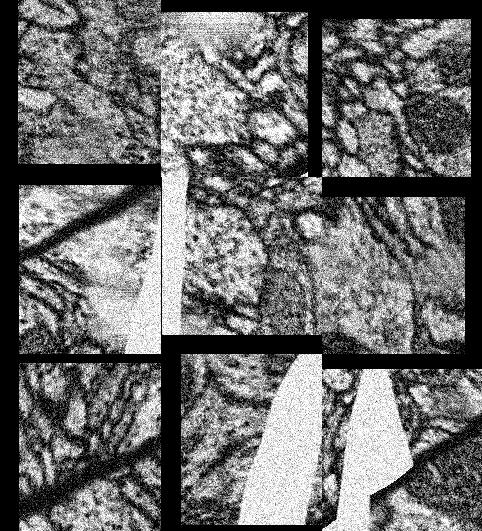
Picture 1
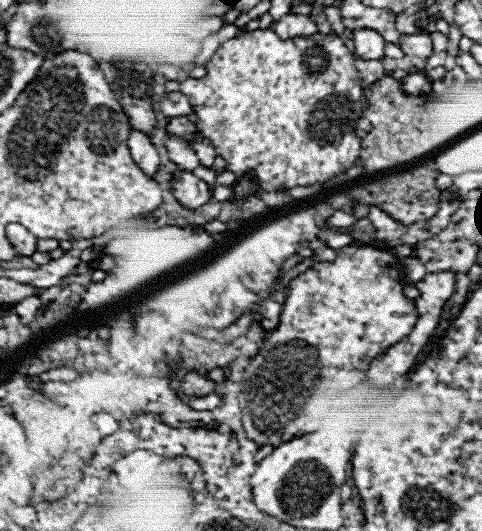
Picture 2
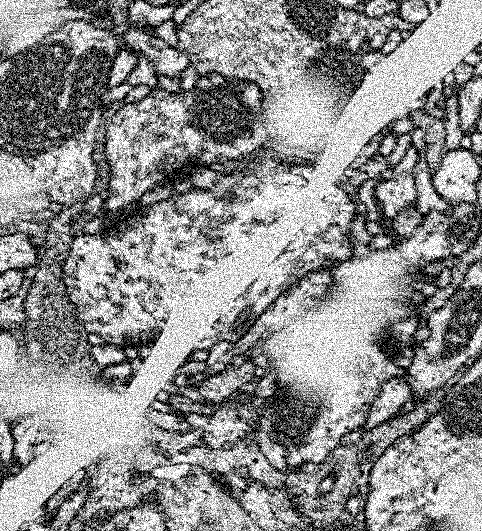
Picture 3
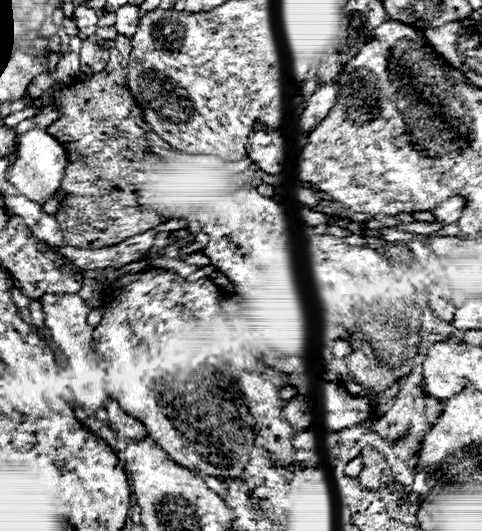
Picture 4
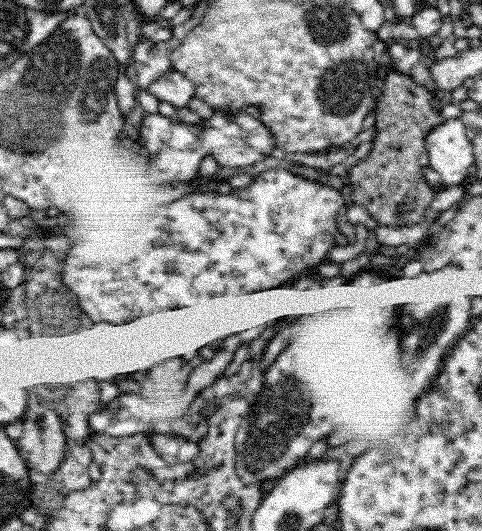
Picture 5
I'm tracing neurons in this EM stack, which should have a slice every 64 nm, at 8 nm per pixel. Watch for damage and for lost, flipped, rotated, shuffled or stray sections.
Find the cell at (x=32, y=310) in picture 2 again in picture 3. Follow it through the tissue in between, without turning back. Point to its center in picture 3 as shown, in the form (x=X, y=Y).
(x=5, y=287)

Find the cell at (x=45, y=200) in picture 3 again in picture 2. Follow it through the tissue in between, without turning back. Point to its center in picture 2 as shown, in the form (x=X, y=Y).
(x=24, y=241)

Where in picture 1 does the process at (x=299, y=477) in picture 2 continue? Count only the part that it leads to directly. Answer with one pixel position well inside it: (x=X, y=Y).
(x=444, y=327)

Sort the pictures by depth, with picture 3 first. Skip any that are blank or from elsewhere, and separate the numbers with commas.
3, 1, 5, 4, 2

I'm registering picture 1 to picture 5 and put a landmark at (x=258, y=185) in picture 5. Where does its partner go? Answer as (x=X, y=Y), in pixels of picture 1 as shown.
(x=68, y=205)

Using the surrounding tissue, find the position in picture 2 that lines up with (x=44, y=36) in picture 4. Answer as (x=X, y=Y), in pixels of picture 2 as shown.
(x=470, y=69)

